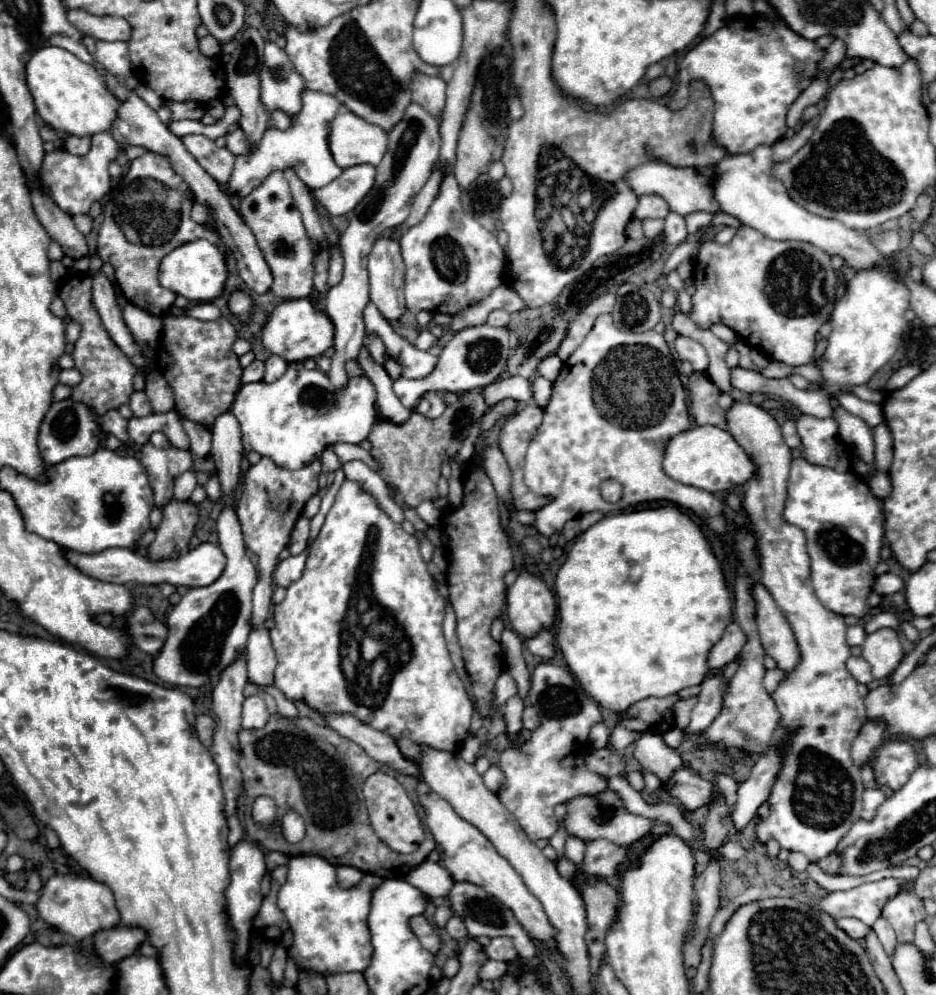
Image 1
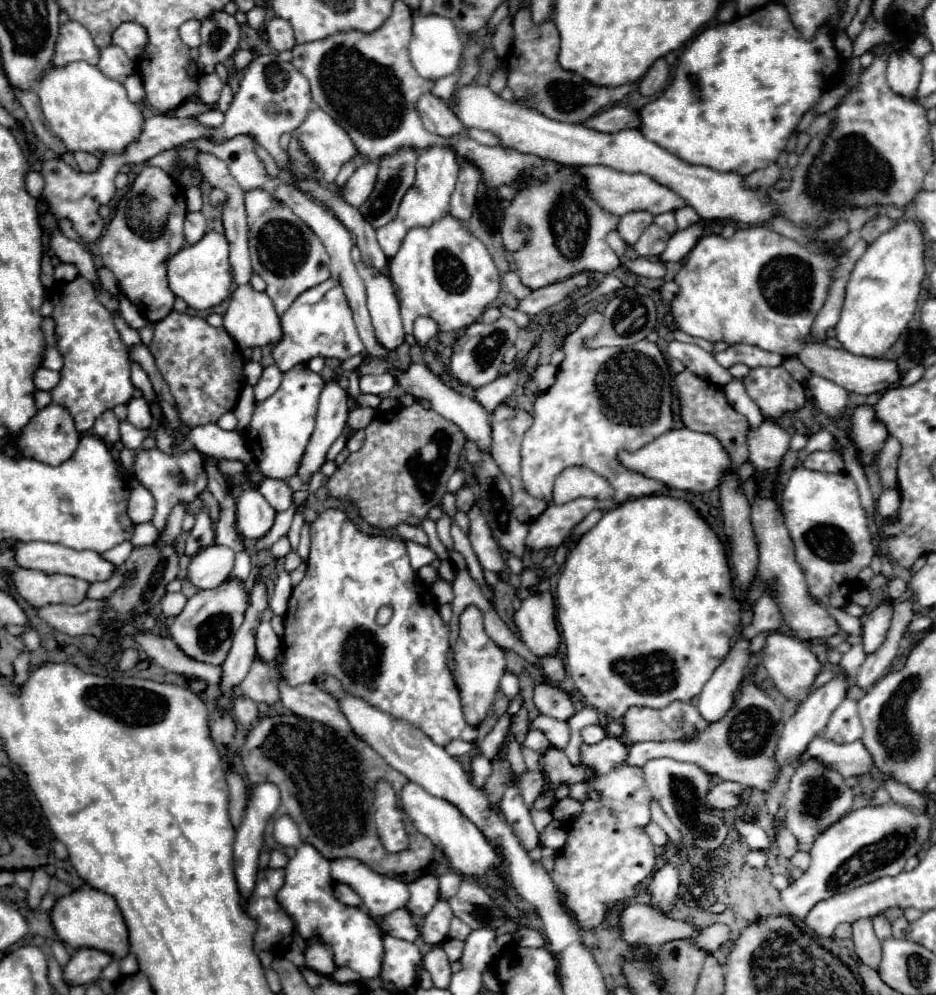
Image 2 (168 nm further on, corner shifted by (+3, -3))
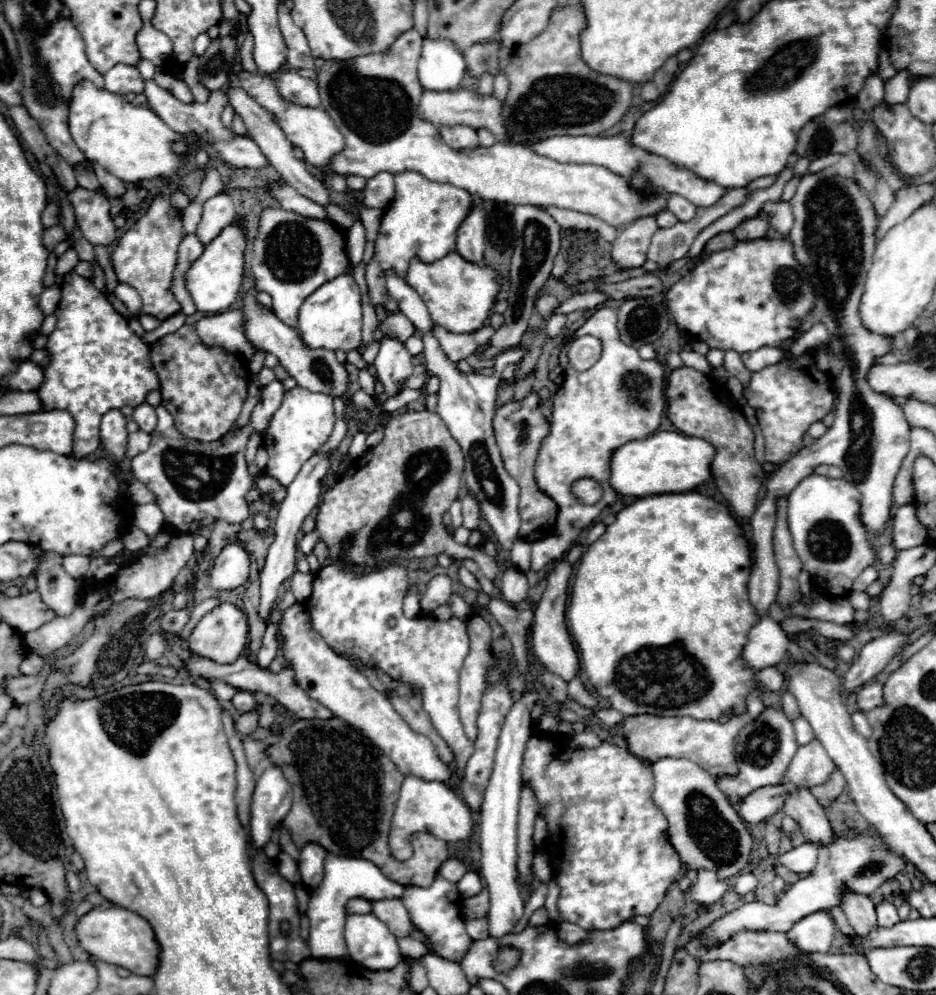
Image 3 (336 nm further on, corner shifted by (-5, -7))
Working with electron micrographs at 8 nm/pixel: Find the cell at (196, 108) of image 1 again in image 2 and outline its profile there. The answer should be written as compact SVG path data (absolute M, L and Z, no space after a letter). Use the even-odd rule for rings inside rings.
M208 110L196 116L196 120L200 124L204 124L206 128L220 128L220 124L224 122L224 114L220 110Z

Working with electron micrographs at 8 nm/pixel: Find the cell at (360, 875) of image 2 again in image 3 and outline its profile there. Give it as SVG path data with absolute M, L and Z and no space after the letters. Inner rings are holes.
M328 854L324 860L324 880L320 882L320 886L312 892L312 910L310 910L310 902L308 902L308 918L312 916L310 922L310 936L308 936L308 944L312 950L314 958L330 958L330 960L346 960L348 958L348 950L346 950L346 942L344 942L344 906L350 898L366 898L366 900L384 900L384 898L400 898L404 892L404 886L398 882L392 882L390 878L386 878L380 868L376 864L372 864L370 860L364 858L348 858L348 856L336 856L336 854Z

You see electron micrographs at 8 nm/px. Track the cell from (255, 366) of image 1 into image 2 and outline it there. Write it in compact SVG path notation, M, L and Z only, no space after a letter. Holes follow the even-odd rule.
M246 362L244 364L244 376L246 376L246 382L250 386L254 386L258 382L258 378L262 376L262 366L258 362Z

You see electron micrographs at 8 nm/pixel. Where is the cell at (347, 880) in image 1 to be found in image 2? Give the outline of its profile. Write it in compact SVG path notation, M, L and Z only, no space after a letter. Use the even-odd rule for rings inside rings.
M336 884L336 886L334 886L334 894L336 894L336 898L338 898L340 902L344 902L344 904L348 904L348 906L362 906L360 896L358 896L348 884Z

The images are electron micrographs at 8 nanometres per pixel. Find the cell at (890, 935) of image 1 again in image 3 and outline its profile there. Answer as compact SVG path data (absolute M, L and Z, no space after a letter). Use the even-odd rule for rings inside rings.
M882 900L882 902L876 904L876 914L878 914L878 924L886 926L886 928L894 926L900 920L898 912L896 912L896 906L888 900Z

